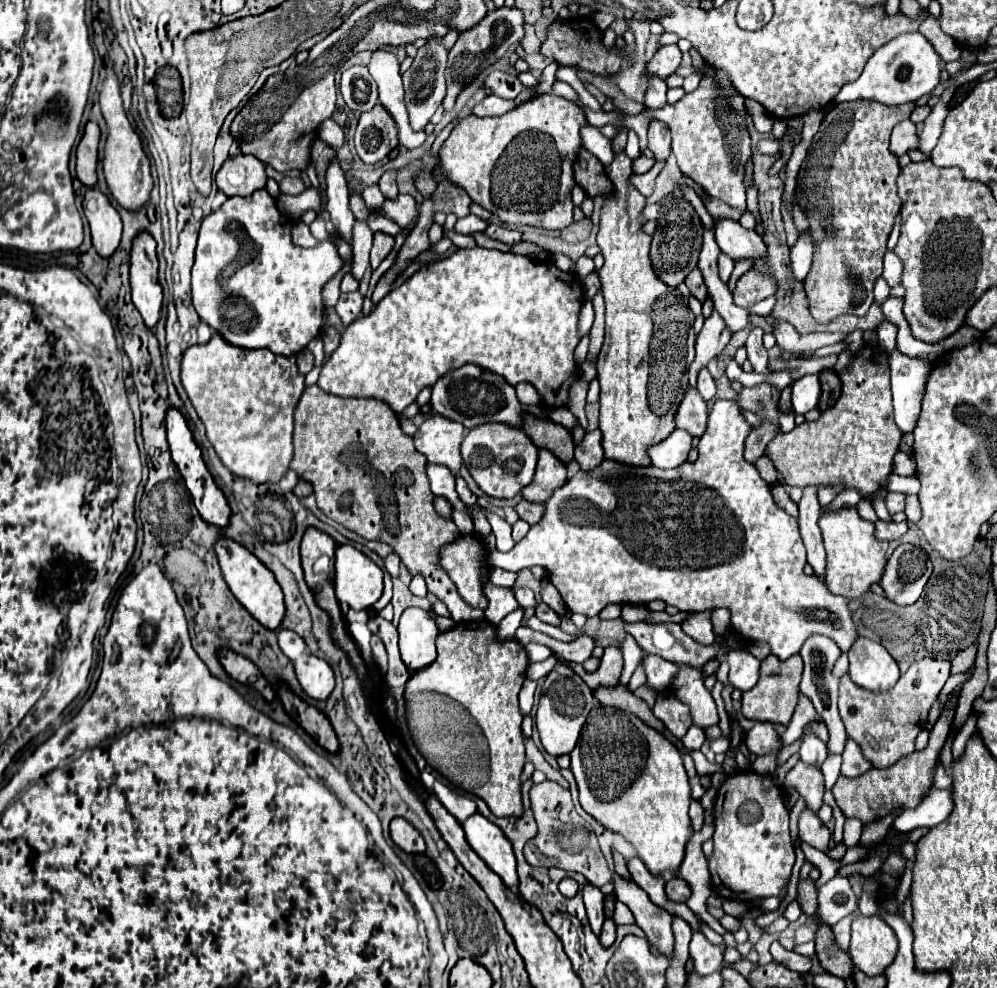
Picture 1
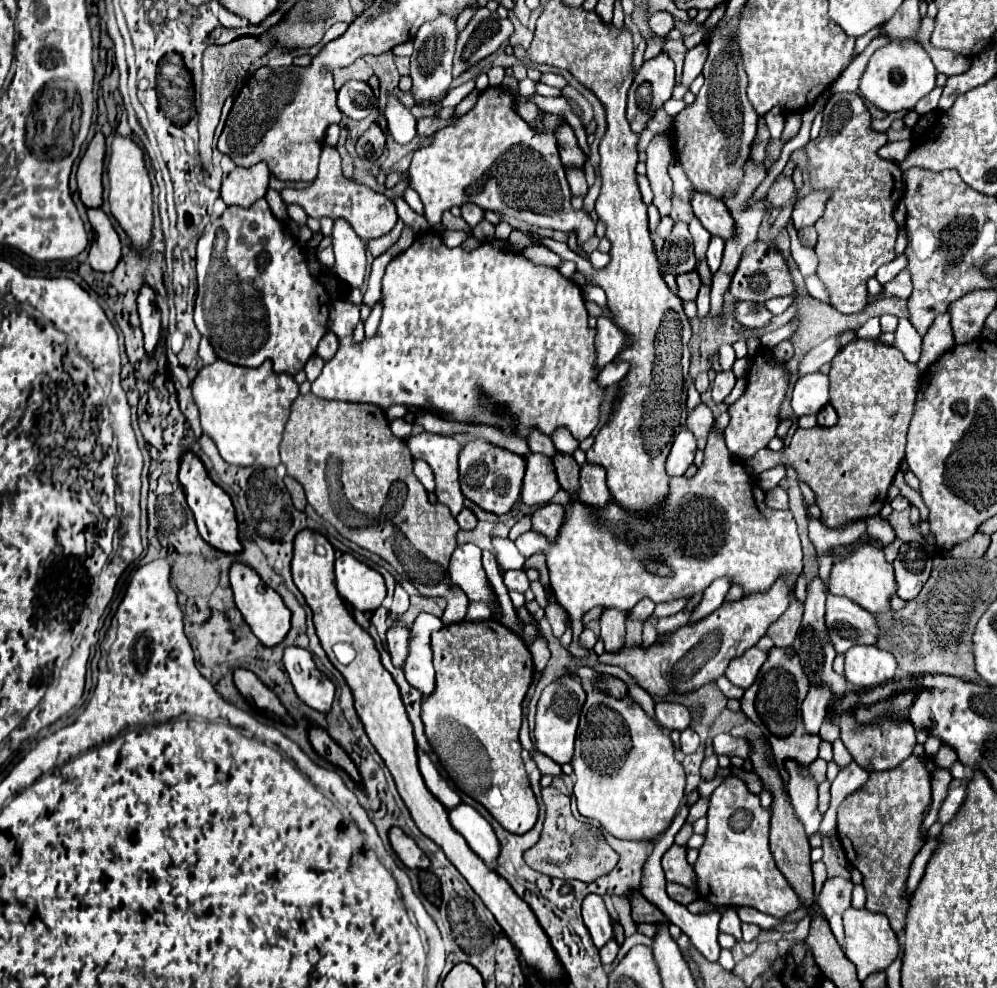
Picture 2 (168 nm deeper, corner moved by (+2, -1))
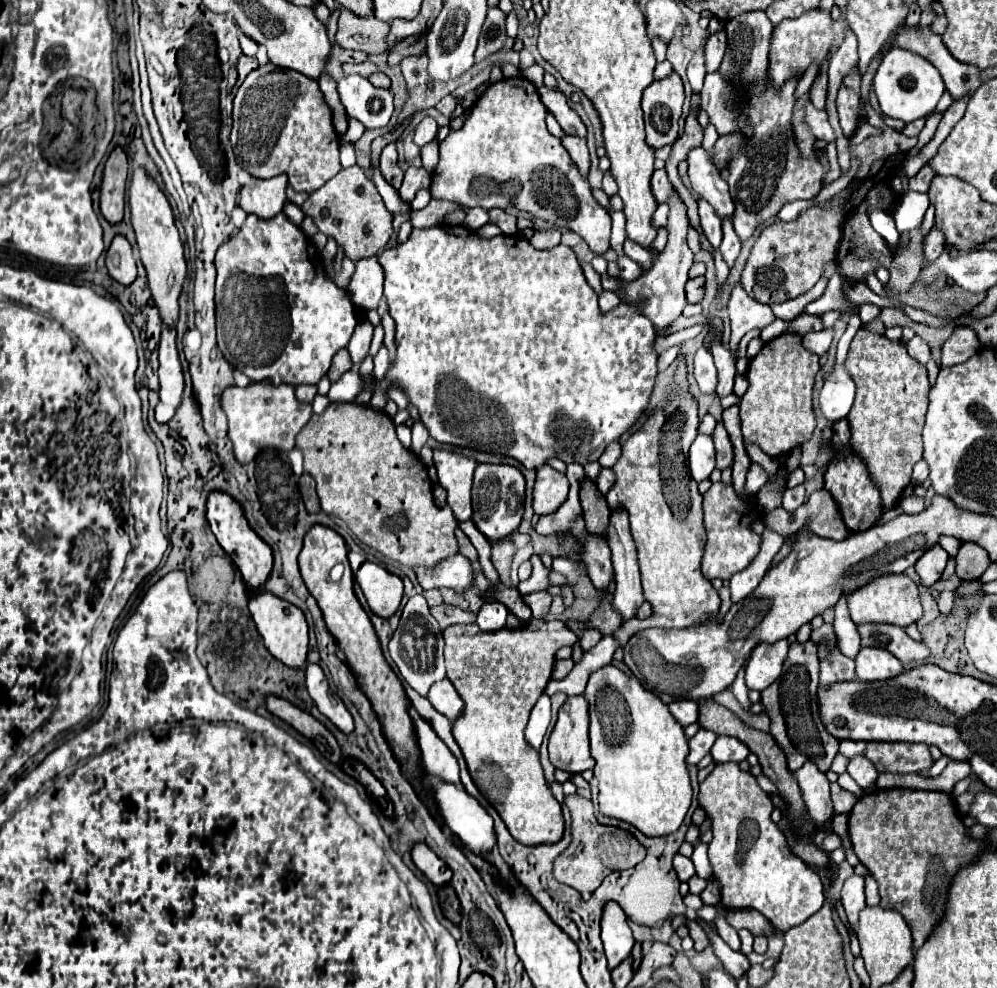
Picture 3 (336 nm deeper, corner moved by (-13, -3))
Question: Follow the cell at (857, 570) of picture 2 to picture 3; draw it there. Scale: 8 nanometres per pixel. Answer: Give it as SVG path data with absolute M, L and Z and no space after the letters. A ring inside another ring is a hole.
M883 574L847 594L847 604L851 612L851 620L855 624L861 622L887 622L905 628L911 622L917 622L923 616L921 602L919 602L919 588L917 584L905 574Z

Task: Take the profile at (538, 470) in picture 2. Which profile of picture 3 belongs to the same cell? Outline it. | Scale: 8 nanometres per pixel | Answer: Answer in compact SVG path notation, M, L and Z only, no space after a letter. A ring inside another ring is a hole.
M543 464L537 468L537 482L533 490L533 510L535 514L551 514L555 512L565 500L569 492L567 476L553 470L551 466Z

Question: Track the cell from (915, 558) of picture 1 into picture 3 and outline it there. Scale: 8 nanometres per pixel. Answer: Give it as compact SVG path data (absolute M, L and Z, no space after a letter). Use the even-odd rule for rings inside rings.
M935 544L933 548L929 548L929 550L915 562L915 570L917 570L919 578L921 578L921 584L927 586L927 588L933 586L933 584L941 578L947 560L949 560L949 554L947 554L939 544Z

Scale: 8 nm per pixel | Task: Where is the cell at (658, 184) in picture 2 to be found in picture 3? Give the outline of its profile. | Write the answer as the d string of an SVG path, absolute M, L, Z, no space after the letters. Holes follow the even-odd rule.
M677 190L671 192L669 200L669 220L667 220L667 230L669 230L669 242L665 250L659 254L659 258L653 262L651 270L641 274L633 282L623 282L619 280L619 288L623 292L623 302L631 304L639 314L649 318L655 328L665 328L669 326L685 308L685 282L687 282L687 272L693 264L693 252L687 246L687 230L689 230L689 218L687 218L687 208L677 194Z

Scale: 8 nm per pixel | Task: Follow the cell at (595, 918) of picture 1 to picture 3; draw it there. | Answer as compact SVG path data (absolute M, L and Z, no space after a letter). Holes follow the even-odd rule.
M613 900L603 906L601 940L605 946L605 956L607 956L609 968L615 968L619 962L623 962L631 954L631 948L635 944L625 912Z

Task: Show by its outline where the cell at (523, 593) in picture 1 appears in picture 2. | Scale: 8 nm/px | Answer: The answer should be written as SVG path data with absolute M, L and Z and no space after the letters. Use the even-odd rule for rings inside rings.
M508 570L504 574L504 584L508 590L518 590L518 592L526 592L530 586L530 580L526 576L524 570Z

